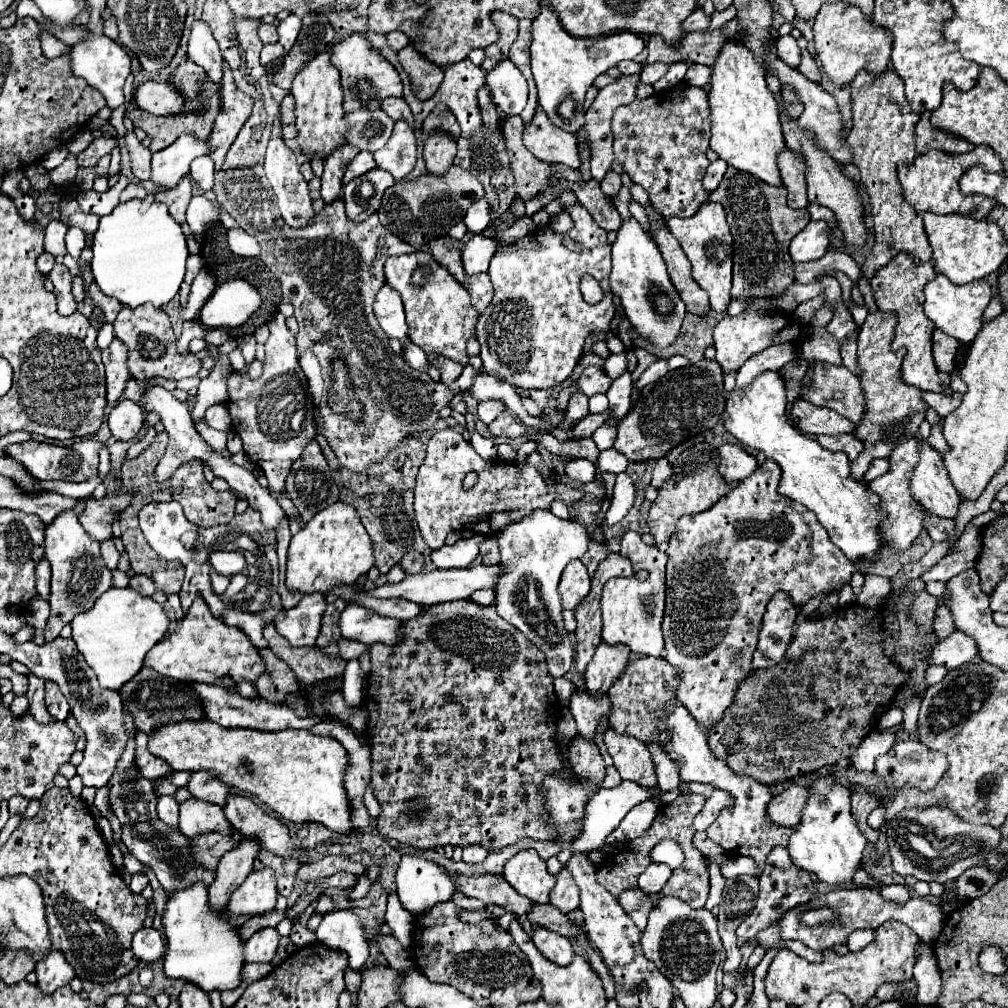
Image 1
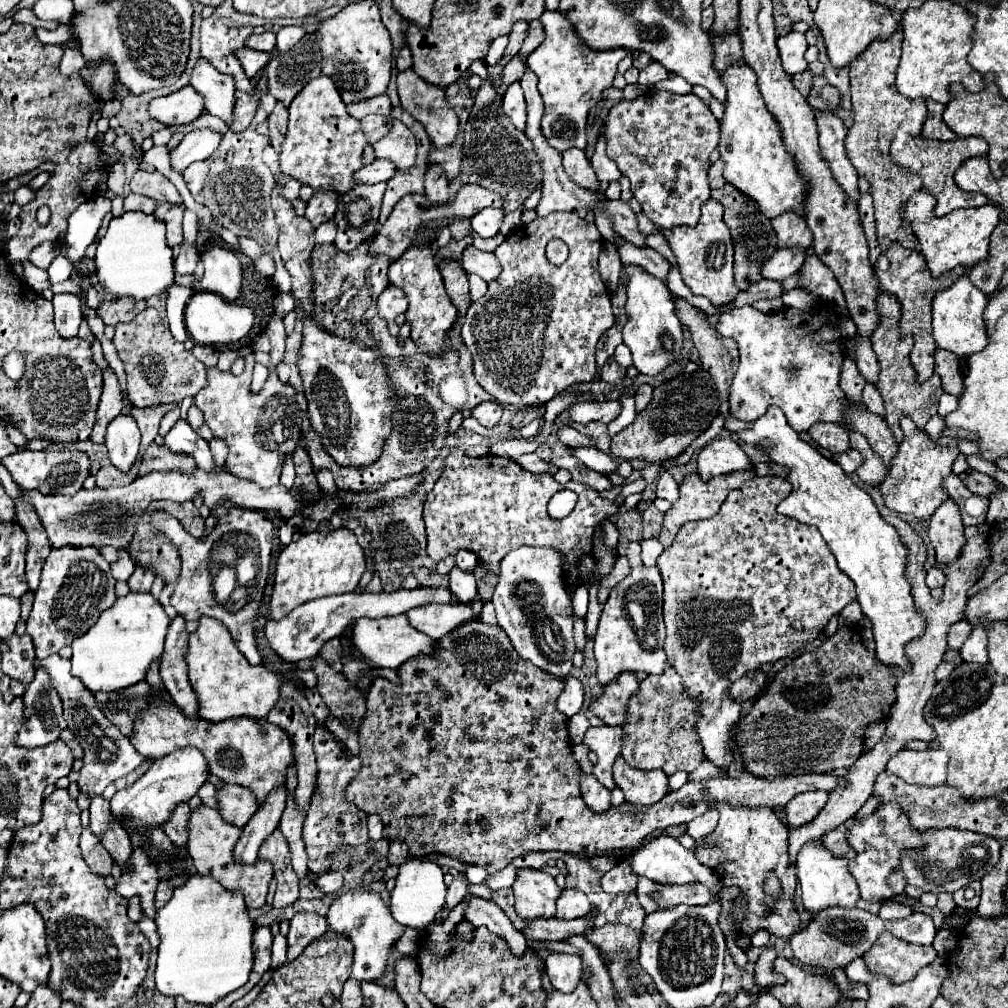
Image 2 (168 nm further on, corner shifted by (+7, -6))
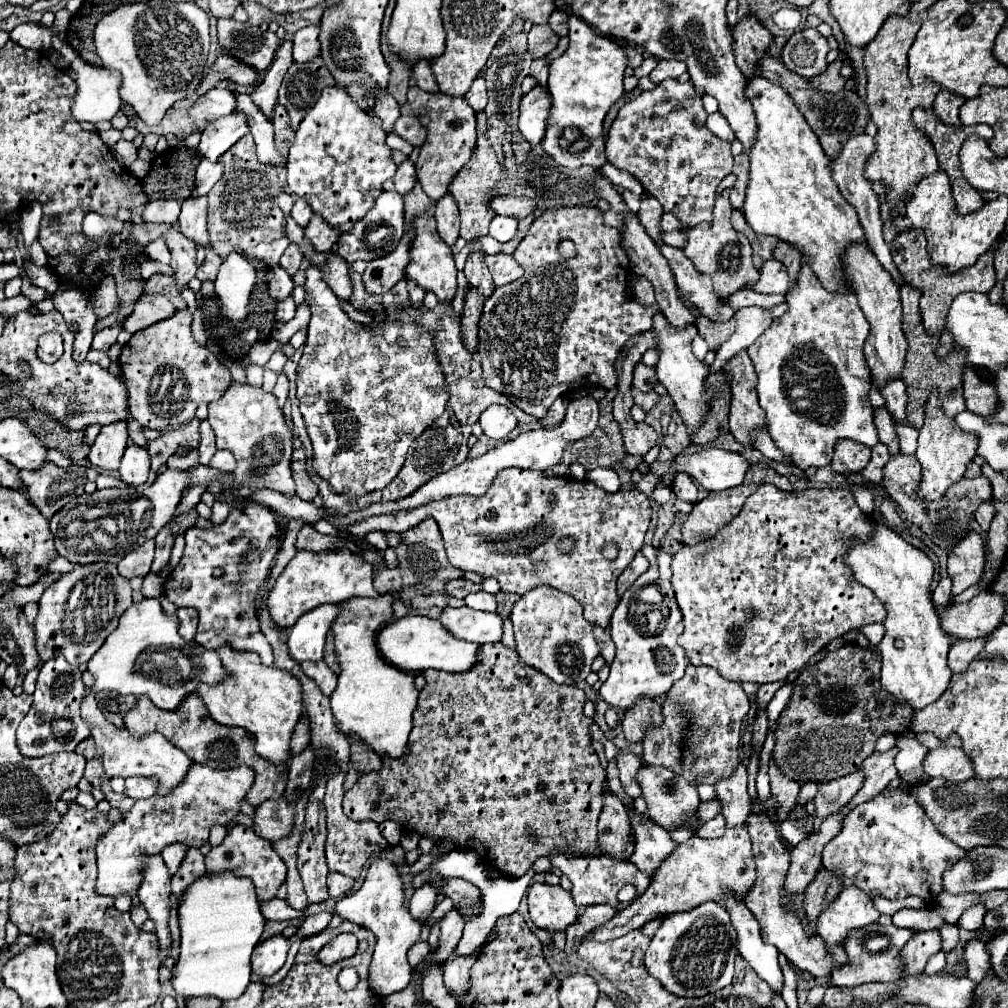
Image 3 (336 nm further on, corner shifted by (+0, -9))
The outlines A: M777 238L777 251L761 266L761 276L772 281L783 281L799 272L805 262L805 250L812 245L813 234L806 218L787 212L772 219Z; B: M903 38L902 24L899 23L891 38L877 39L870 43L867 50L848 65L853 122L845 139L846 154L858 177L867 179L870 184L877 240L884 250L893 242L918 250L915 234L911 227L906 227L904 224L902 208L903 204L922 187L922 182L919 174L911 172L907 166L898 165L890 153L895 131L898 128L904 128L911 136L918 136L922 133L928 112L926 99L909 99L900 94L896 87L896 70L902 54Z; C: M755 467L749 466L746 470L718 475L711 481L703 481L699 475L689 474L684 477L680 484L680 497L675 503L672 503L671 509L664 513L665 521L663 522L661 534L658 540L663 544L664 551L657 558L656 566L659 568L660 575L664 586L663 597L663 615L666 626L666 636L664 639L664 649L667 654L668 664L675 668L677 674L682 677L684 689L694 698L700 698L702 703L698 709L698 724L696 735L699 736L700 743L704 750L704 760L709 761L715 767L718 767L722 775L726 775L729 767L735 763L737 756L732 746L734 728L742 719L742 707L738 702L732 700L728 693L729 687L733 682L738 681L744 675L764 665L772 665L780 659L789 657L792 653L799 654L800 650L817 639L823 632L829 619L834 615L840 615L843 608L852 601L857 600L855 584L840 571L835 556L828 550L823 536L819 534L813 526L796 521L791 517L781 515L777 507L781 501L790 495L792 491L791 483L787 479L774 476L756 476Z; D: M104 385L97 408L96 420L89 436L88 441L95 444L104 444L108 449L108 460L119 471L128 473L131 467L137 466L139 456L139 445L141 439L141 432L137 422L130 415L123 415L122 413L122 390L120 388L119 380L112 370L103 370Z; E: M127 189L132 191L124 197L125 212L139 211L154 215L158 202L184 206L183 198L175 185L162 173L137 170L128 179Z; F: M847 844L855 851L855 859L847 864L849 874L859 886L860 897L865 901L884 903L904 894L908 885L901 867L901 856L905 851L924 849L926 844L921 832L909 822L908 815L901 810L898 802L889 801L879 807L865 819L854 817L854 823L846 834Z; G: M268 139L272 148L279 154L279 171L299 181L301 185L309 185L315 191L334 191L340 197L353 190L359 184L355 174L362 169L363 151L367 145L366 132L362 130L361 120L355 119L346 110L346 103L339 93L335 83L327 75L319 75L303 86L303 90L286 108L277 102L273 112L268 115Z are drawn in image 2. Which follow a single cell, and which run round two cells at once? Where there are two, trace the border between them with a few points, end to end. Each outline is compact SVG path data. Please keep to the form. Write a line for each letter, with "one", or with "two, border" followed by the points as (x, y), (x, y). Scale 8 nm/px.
A: two, border (778, 248), (796, 246), (805, 249)
B: one
C: two, border (756, 476), (732, 490), (712, 516), (685, 522), (676, 532), (670, 545), (664, 548)
D: two, border (122, 414), (118, 414), (107, 425), (104, 444)
E: two, border (132, 192), (148, 196), (157, 202)
F: one
G: two, border (288, 108), (287, 127), (279, 154)

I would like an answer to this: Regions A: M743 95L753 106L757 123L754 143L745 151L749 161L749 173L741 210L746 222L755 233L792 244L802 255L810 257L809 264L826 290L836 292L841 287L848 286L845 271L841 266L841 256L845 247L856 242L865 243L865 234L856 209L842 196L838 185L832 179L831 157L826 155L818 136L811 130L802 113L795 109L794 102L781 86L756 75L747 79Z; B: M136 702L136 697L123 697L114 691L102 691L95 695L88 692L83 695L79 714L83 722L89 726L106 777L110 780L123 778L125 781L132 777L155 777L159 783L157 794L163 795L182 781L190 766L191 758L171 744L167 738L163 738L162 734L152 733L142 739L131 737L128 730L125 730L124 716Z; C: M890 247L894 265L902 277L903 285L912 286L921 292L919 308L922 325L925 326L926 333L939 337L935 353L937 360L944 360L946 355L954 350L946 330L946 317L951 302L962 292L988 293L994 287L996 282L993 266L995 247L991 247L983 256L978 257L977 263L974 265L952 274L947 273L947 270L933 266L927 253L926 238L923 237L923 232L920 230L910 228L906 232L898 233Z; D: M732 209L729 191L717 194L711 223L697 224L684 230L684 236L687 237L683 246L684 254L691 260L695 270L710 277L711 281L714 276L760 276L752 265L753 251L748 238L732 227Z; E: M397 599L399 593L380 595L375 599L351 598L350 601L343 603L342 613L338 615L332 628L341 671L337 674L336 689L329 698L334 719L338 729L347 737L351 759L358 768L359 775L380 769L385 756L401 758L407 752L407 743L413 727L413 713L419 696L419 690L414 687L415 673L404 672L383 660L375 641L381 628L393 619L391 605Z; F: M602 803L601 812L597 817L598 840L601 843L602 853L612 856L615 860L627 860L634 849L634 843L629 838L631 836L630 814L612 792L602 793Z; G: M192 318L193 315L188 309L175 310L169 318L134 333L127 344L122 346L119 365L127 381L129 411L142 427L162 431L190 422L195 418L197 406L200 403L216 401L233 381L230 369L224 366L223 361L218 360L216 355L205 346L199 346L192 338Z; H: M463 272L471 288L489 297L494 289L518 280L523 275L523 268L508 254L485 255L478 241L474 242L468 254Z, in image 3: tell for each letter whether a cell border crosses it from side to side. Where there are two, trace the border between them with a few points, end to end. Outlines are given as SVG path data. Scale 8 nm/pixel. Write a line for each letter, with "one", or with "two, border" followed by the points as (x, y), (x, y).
A: one
B: two, border (95, 695), (95, 702), (103, 715), (118, 728), (124, 729)
C: one
D: one
E: two, border (347, 737), (358, 736), (382, 757)
F: one
G: one
H: two, border (485, 255), (483, 261), (493, 282), (497, 286)

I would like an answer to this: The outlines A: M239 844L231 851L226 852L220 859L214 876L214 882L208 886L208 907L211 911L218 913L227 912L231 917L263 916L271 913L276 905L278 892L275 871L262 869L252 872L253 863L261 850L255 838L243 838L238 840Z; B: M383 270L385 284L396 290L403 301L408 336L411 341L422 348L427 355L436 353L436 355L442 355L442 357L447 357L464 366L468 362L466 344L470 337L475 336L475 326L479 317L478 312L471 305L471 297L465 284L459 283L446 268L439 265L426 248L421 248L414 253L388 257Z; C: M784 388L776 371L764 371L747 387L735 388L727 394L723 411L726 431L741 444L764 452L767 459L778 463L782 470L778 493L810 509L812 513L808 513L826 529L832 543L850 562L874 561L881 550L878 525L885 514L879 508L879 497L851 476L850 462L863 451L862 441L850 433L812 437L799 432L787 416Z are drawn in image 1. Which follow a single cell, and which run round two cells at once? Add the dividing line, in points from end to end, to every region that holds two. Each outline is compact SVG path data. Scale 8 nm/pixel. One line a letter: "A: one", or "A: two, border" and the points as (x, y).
A: two, border (251, 871), (233, 891), (227, 903), (227, 911)
B: one
C: two, border (814, 437), (822, 447), (829, 450), (840, 450), (850, 461)

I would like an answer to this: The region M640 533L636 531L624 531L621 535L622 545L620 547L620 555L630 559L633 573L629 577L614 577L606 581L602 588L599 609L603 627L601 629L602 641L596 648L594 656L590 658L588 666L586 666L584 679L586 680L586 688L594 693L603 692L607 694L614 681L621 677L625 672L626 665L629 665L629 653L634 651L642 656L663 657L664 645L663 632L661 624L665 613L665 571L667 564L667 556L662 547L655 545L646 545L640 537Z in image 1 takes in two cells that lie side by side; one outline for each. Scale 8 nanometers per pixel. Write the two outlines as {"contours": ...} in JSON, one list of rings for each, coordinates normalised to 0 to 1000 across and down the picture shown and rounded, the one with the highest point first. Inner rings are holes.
{"contours":[[[[631,527],[616,531],[615,551],[625,555],[628,568],[624,572],[609,572],[597,583],[594,604],[598,622],[597,636],[619,639],[637,651],[658,652],[659,640],[656,619],[660,608],[660,566],[662,552],[657,543],[641,541]]],[[[596,636],[578,669],[581,683],[590,689],[592,687],[602,688],[609,676],[620,667],[621,660],[624,660],[625,646],[619,639]]]]}

